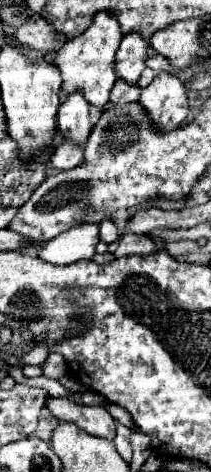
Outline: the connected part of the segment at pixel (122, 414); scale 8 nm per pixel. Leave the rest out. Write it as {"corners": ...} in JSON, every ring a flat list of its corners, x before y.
{"corners":[[111,406,109,412,111,412,111,416,113,416,115,420,123,422,127,428,133,428,133,418,125,412,125,408,121,408,121,406]]}

